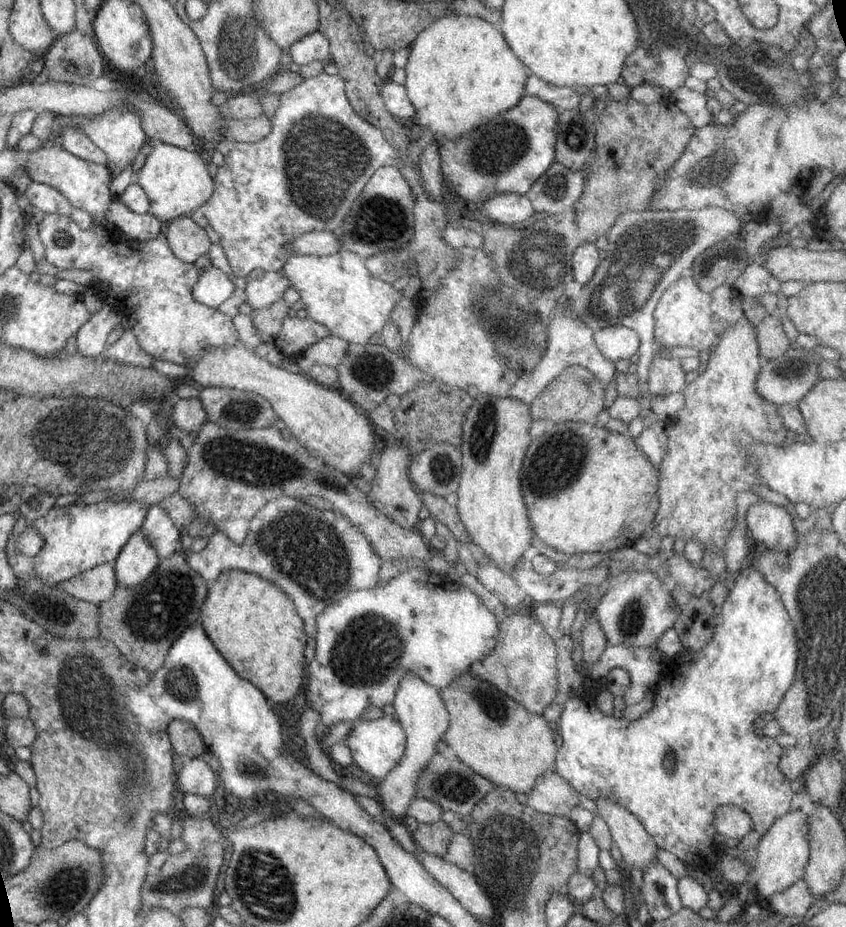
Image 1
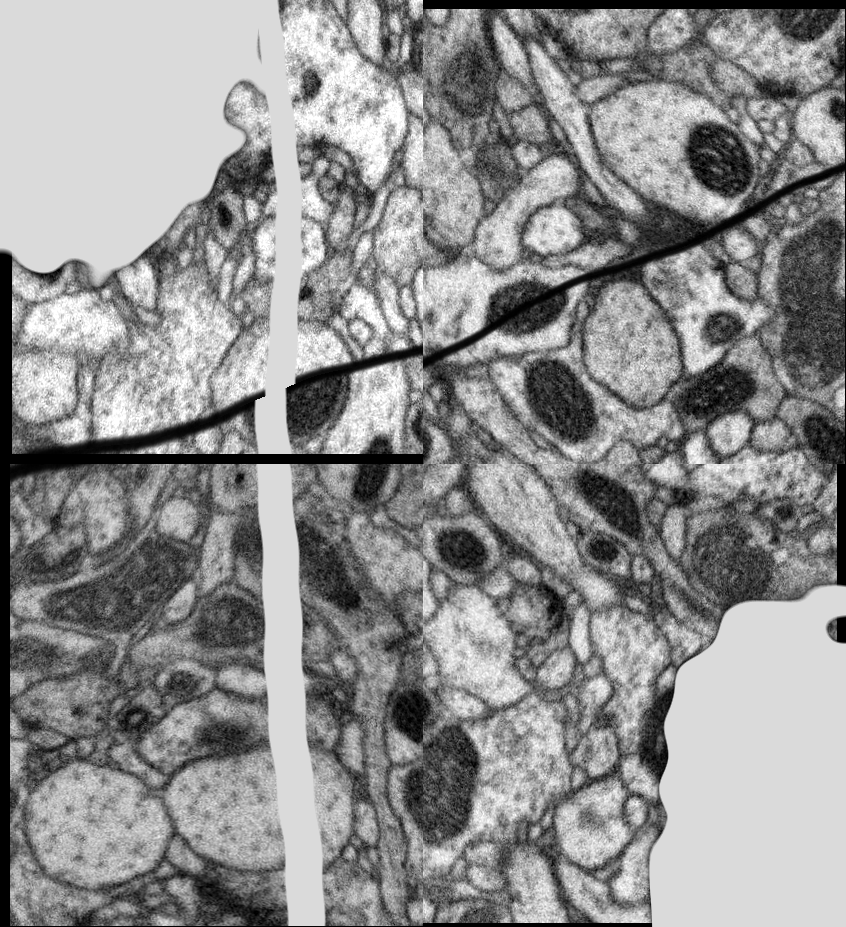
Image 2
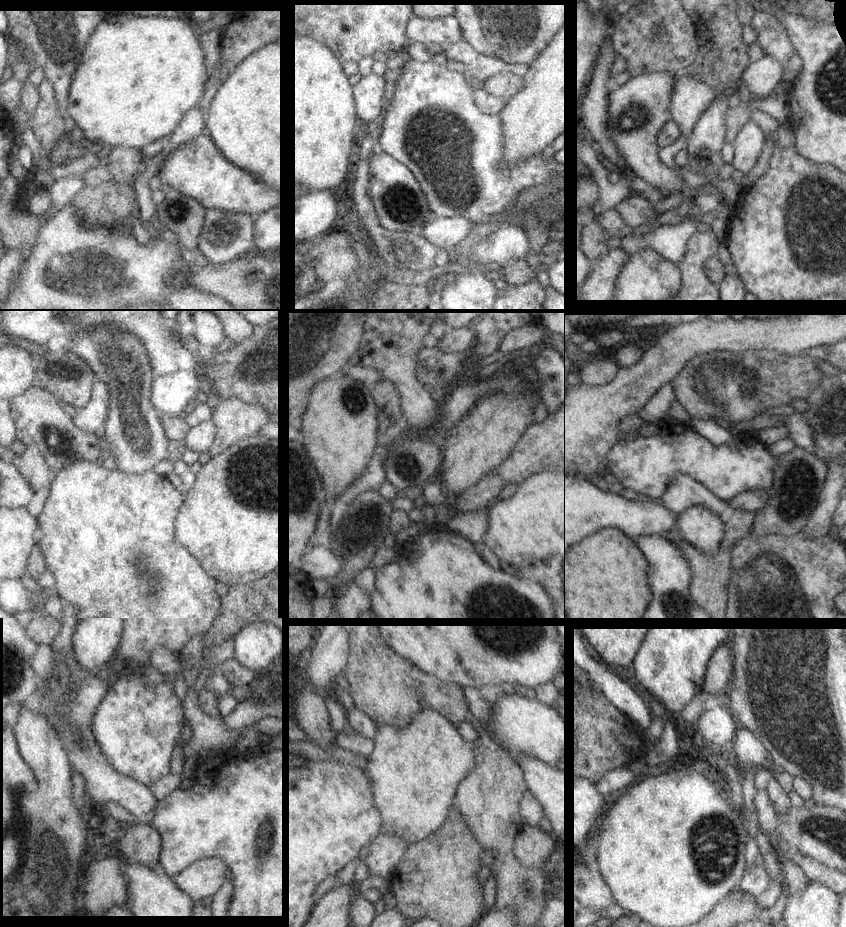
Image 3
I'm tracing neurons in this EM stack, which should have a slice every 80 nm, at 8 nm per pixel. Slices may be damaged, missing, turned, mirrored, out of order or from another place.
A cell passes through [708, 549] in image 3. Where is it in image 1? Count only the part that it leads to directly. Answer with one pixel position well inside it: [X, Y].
[137, 564]

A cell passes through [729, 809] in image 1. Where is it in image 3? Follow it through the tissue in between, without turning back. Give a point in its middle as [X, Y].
[201, 879]

